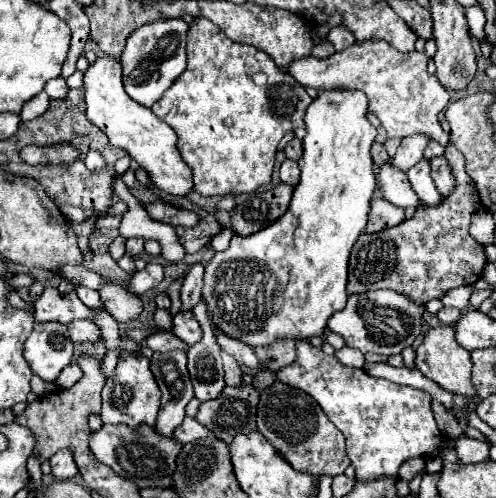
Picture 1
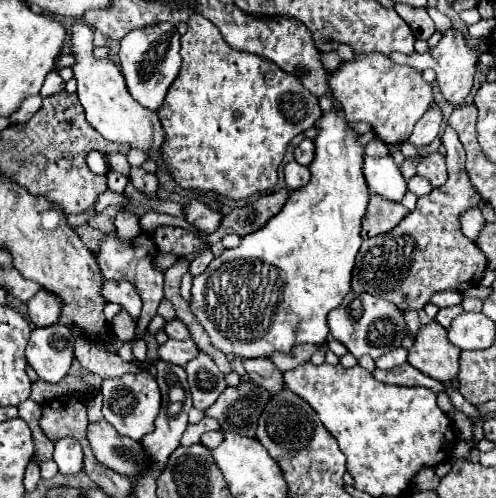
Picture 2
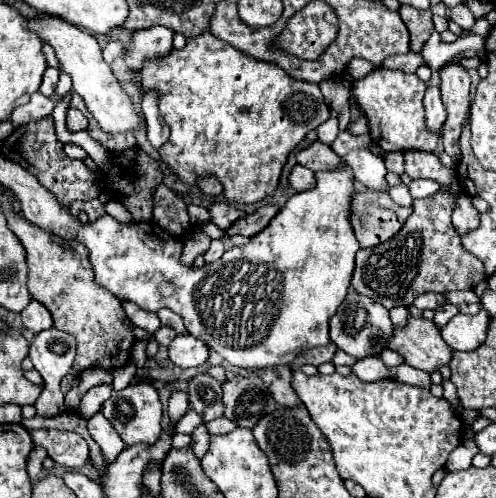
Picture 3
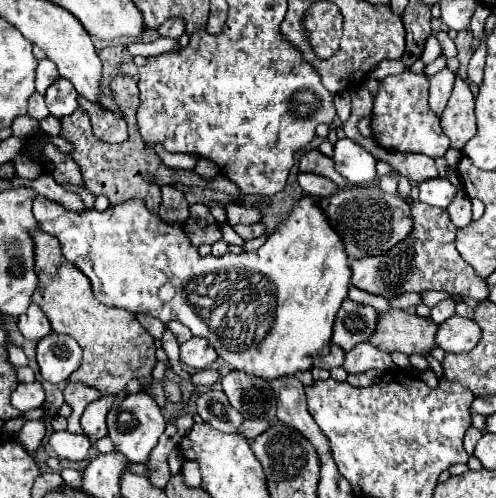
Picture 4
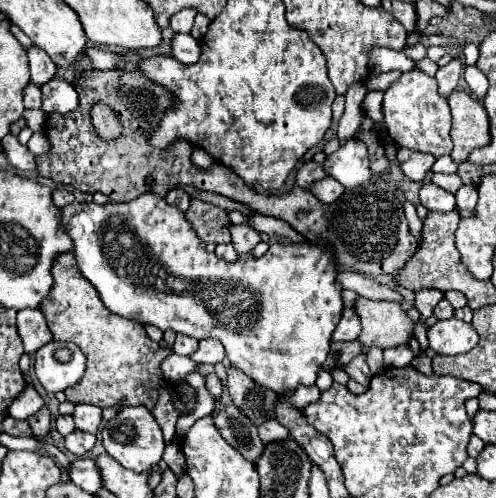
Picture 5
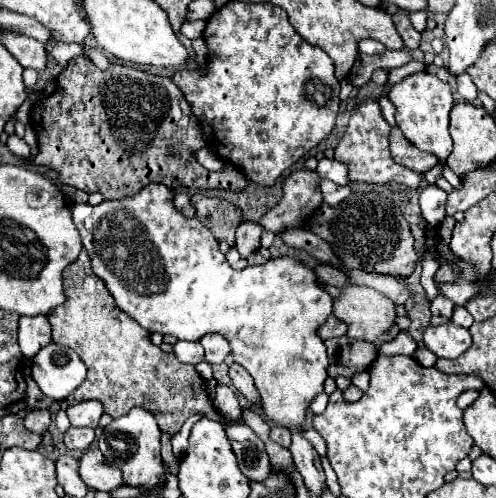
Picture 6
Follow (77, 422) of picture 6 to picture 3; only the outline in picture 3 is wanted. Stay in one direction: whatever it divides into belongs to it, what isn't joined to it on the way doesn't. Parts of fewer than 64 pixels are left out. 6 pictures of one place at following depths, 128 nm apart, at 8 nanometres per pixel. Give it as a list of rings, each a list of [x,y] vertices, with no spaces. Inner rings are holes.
[[[128,364],[128,366],[120,368],[120,370],[116,370],[116,372],[114,372],[114,380],[112,380],[112,390],[122,390],[122,388],[126,388],[126,386],[132,382],[134,374],[136,374],[136,366],[134,366],[134,364]],[[96,412],[92,418],[88,418],[88,432],[100,446],[102,456],[106,460],[112,462],[124,450],[124,442],[120,440],[118,432],[112,428],[112,424],[104,418],[102,412]]]

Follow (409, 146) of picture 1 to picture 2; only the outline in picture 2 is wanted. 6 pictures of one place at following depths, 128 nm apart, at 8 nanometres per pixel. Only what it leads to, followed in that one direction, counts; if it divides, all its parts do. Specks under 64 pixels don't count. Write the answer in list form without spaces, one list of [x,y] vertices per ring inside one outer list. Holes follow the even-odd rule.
[[[432,104],[426,114],[418,120],[412,136],[408,142],[412,142],[414,146],[426,146],[430,144],[438,134],[440,134],[440,126],[442,126],[442,108],[438,104]]]

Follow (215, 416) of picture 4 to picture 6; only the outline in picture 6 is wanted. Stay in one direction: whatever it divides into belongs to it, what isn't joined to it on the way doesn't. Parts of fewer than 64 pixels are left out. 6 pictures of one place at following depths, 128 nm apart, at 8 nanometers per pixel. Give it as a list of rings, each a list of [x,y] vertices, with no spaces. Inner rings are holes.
[[[230,422],[230,426],[226,426],[226,434],[238,458],[238,466],[242,474],[254,482],[268,480],[270,464],[268,464],[268,456],[264,452],[262,440],[256,438],[256,434],[244,424]]]

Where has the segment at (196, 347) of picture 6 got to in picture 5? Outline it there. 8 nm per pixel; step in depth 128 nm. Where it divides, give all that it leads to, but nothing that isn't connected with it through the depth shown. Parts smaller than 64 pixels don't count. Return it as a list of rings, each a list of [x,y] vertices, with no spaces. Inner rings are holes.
[[[178,336],[176,342],[174,342],[174,346],[172,346],[172,350],[174,350],[174,354],[178,354],[178,356],[190,356],[190,352],[194,354],[196,346],[198,346],[198,342],[192,340],[190,336]]]

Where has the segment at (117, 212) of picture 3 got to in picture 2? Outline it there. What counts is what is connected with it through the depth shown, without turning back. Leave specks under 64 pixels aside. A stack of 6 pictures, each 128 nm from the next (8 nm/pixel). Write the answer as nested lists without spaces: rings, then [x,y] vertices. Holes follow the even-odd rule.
[[[120,210],[120,212],[116,214],[114,226],[116,226],[116,230],[120,232],[120,236],[124,236],[124,238],[136,236],[136,232],[140,232],[138,216],[132,214],[132,212],[126,212],[126,210]]]

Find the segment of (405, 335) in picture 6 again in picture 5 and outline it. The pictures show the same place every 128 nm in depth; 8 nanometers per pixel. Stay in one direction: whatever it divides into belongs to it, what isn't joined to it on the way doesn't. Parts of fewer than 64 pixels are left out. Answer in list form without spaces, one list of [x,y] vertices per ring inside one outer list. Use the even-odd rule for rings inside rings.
[[[400,344],[400,346],[384,350],[384,362],[386,362],[386,366],[402,368],[402,366],[408,366],[412,360],[414,360],[414,352],[410,350],[408,344]]]

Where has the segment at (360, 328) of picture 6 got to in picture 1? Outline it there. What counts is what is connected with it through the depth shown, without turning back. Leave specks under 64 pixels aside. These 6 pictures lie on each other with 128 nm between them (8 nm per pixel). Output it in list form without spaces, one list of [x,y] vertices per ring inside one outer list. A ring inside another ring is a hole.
[[[438,326],[438,328],[428,330],[422,344],[416,348],[414,364],[426,378],[434,380],[436,384],[440,384],[444,390],[448,390],[452,394],[462,394],[462,396],[476,394],[476,390],[472,388],[472,382],[470,382],[470,370],[472,370],[470,352],[464,350],[460,344],[456,344],[452,326]]]

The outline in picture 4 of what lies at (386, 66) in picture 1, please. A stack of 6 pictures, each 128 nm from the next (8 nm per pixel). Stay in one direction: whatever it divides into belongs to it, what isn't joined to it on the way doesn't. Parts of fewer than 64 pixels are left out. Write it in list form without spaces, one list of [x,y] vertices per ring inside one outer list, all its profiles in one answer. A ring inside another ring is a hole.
[[[410,70],[380,80],[380,90],[374,96],[372,132],[374,140],[382,148],[392,152],[420,152],[430,158],[440,158],[446,154],[450,140],[440,128],[440,116],[436,116],[428,106],[428,88],[428,78]]]

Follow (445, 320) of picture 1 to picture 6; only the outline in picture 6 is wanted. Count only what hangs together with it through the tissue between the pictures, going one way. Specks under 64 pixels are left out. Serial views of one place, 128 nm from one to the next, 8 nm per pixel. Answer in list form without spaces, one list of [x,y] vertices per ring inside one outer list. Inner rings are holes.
[[[436,296],[432,302],[430,302],[430,312],[434,316],[446,316],[446,318],[452,318],[452,312],[454,312],[454,304],[452,300],[448,298],[442,298],[442,296]]]

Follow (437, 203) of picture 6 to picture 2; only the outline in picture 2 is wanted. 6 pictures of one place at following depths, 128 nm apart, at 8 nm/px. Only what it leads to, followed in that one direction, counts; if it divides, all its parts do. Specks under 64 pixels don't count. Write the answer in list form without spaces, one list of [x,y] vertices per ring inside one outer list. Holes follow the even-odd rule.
[[[412,176],[412,180],[408,182],[408,190],[416,196],[424,196],[424,194],[432,192],[432,184],[420,176]]]

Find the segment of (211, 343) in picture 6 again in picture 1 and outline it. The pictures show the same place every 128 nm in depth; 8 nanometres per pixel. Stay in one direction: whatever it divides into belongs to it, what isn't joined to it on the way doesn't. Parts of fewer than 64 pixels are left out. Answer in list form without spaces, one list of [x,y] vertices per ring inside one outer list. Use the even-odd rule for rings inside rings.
[[[156,332],[148,336],[148,346],[154,352],[172,352],[172,350],[188,350],[188,344],[184,344],[180,338],[176,338],[172,332]]]

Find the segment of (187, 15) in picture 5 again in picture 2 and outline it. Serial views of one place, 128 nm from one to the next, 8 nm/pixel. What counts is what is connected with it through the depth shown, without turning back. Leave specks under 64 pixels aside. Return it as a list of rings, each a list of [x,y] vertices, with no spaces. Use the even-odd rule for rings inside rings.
[[[172,24],[138,28],[138,30],[128,32],[120,40],[120,52],[118,52],[120,70],[126,78],[128,92],[144,108],[156,112],[162,106],[168,86],[172,84],[172,80],[178,76],[178,70],[180,70],[178,50],[180,50],[180,34],[176,28],[172,28]],[[130,149],[127,153],[127,160],[131,166],[131,172],[132,168],[142,168],[142,164],[148,159],[147,152],[143,152],[138,149]]]

